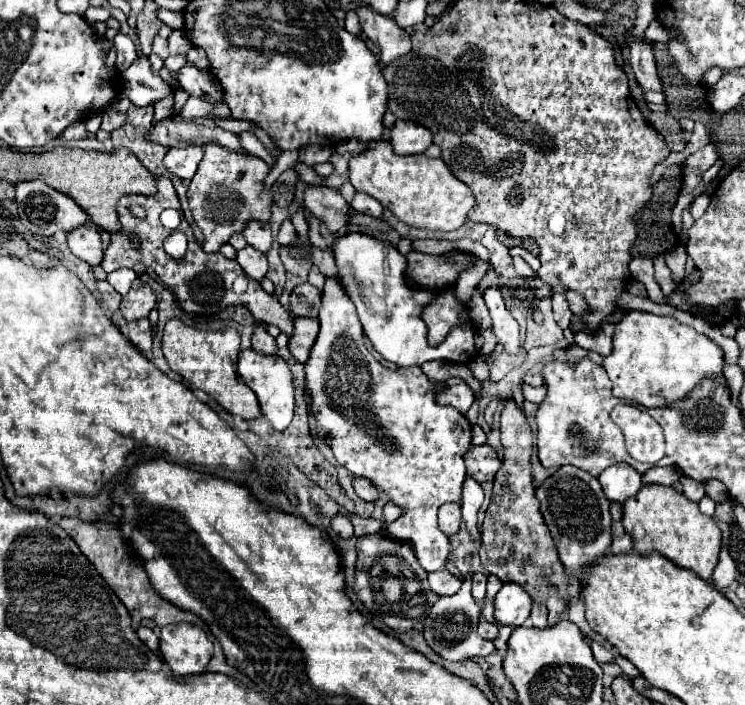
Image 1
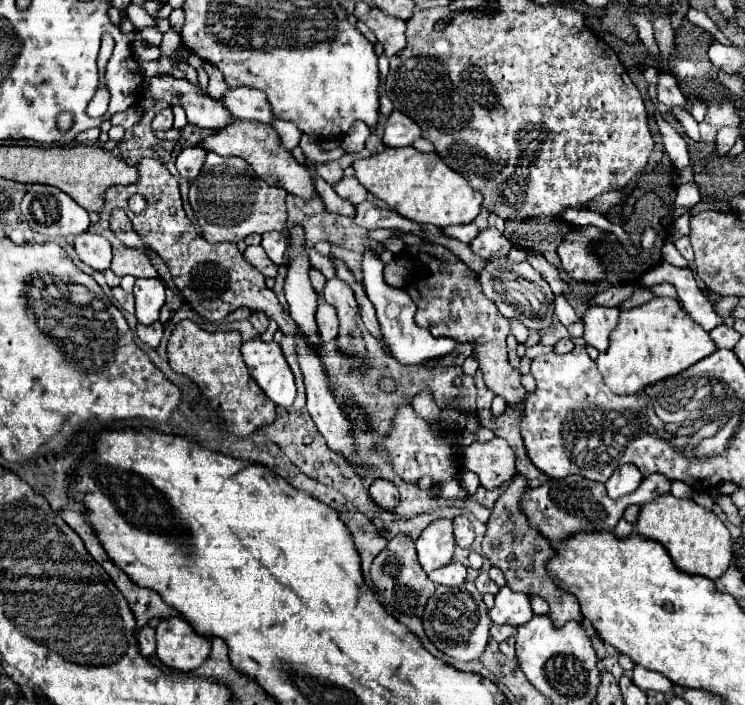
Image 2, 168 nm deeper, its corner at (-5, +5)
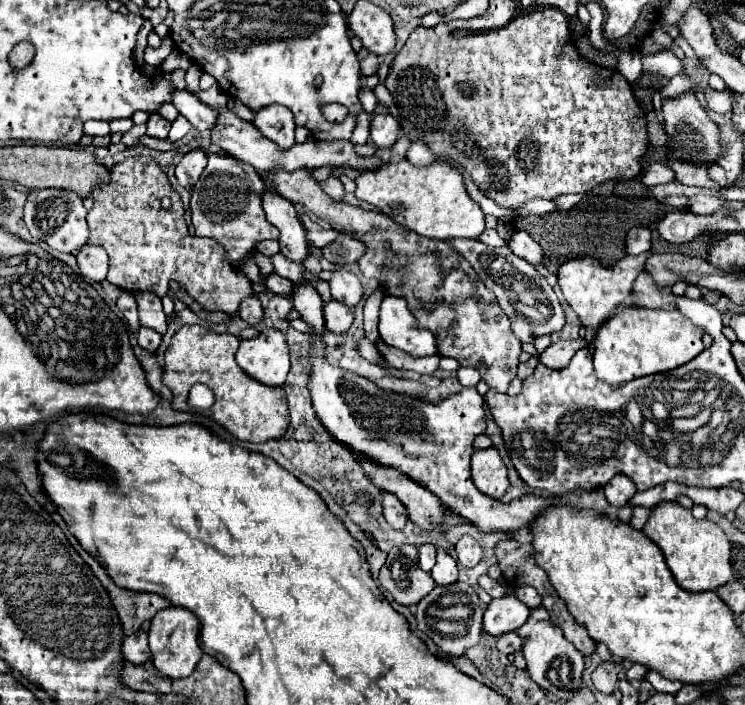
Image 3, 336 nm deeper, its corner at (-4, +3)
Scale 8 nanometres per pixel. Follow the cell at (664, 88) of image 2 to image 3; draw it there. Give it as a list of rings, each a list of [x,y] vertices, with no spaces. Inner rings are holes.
[[[686,92],[678,98],[664,100],[662,114],[664,114],[664,130],[670,136],[668,138],[668,158],[670,160],[686,160],[696,166],[704,166],[704,164],[714,164],[722,156],[720,128],[710,120],[710,116],[700,106],[694,92]]]

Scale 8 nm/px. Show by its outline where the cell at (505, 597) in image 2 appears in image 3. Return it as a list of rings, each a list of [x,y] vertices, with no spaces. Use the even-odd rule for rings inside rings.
[[[514,594],[506,596],[506,600],[492,600],[484,612],[484,632],[490,636],[514,632],[526,622],[528,614],[530,610]]]

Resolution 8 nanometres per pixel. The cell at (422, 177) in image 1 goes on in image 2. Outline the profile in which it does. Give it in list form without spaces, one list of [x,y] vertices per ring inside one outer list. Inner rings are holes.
[[[385,148],[369,158],[353,162],[355,178],[397,214],[419,222],[445,228],[451,224],[469,224],[481,210],[481,194],[469,182],[451,170],[435,152],[423,154],[415,148]]]

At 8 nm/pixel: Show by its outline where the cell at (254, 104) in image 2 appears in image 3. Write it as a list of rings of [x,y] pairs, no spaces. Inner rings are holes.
[[[272,104],[262,108],[262,112],[256,112],[254,126],[272,142],[276,142],[280,148],[292,148],[294,146],[294,118],[292,112]]]

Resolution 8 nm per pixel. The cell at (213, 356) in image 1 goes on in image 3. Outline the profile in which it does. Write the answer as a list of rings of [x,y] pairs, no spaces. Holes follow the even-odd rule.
[[[198,324],[182,326],[174,334],[172,344],[166,350],[166,364],[162,376],[162,382],[174,394],[172,408],[188,412],[188,390],[196,382],[202,382],[214,392],[214,404],[208,410],[210,418],[222,424],[230,434],[234,434],[242,442],[278,440],[286,434],[290,418],[284,388],[270,388],[246,376],[246,372],[242,372],[234,360],[236,350],[238,336],[232,336],[228,332],[216,334]]]

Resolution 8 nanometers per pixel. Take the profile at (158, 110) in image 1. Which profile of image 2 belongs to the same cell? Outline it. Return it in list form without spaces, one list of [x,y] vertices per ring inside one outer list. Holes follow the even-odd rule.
[[[163,108],[163,110],[159,110],[157,114],[155,114],[155,118],[153,118],[153,124],[151,124],[151,128],[157,132],[157,130],[169,130],[173,126],[173,112],[171,112],[171,108]]]

